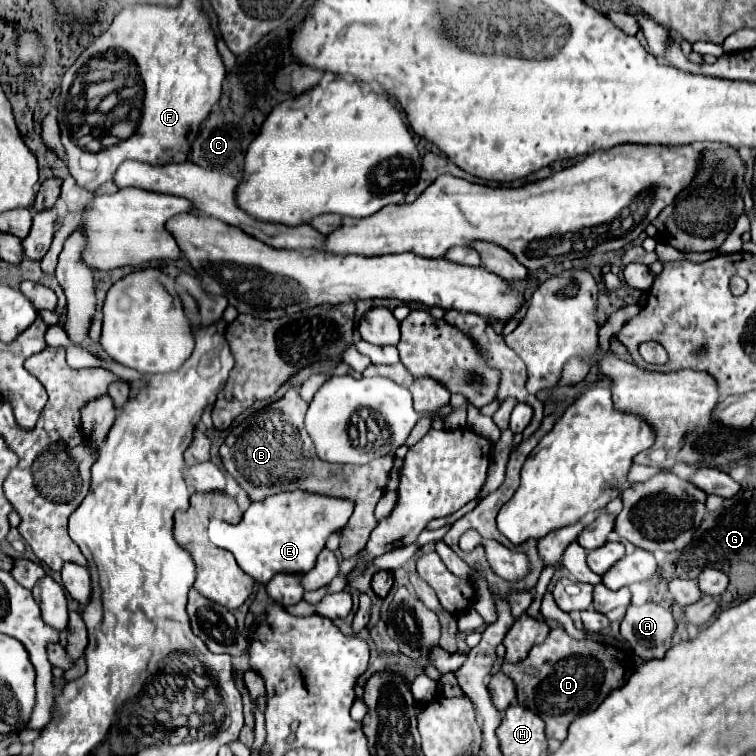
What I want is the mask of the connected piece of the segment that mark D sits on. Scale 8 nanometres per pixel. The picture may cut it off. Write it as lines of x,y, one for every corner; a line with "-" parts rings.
552,628
548,638
536,644
526,660
504,664
502,672
514,680
518,702
546,722
546,736
562,742
568,734
568,726
578,716
598,708
612,690
624,686
632,668
632,662
616,646
594,640
574,640
564,628

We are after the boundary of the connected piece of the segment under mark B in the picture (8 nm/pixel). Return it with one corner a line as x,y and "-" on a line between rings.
286,392
284,398
272,404
272,420
264,414
256,414
254,420
230,428
224,444
220,446
220,456
224,468
234,476
234,480
246,490
252,500
264,500
266,496
288,492
288,490
308,490
326,496
348,496
356,502
354,514
342,528
344,538
340,542
340,552
344,558
354,556
368,542
370,532
376,528
374,508
384,494
386,474
392,470
394,454
372,460
364,466
352,464
330,464
314,454
314,446
304,430
304,412
306,404
298,398
296,392

